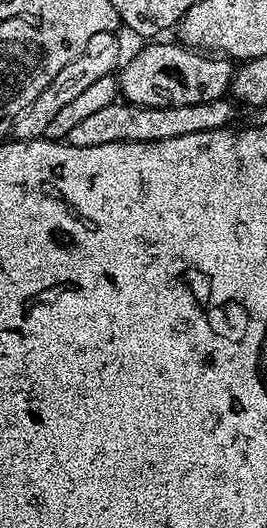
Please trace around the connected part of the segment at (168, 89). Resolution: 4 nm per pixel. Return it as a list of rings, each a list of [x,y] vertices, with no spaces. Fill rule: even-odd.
[[[149,41],[142,51],[126,58],[116,72],[117,90],[127,103],[151,109],[167,109],[179,105],[199,105],[224,99],[233,85],[234,60],[202,53],[180,42]]]

